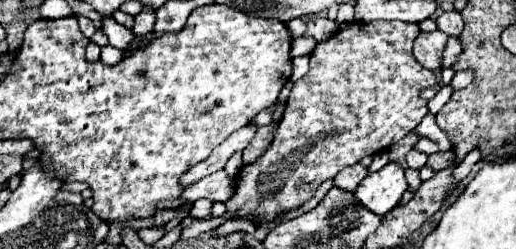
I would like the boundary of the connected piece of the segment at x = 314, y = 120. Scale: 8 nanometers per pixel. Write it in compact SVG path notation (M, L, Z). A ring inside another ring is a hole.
M373 21L351 23L349 27L337 29L329 39L319 41L311 53L307 75L293 83L275 139L255 163L239 169L235 177L235 191L231 199L225 201L225 215L249 219L257 227L273 223L279 215L307 203L315 189L323 181L333 179L343 167L359 163L365 155L375 155L389 149L411 129L415 129L429 111L427 101L419 97L419 91L435 83L435 73L425 69L413 57L413 41L417 35L417 23Z

